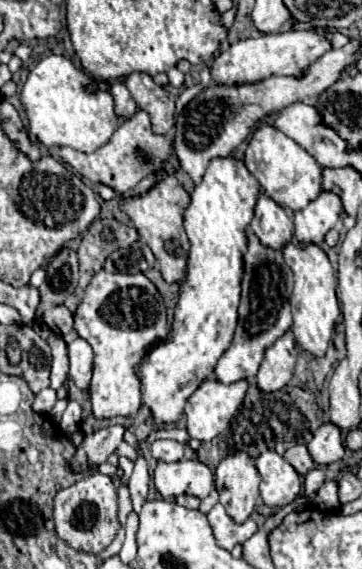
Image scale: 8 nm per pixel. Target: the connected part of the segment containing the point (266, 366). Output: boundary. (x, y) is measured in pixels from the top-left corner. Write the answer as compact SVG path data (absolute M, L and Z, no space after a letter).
M288 330L282 338L278 338L278 342L274 342L274 346L270 346L270 350L266 350L260 370L256 374L258 388L262 392L276 392L284 388L292 378L296 358L298 352L294 346L294 336Z

